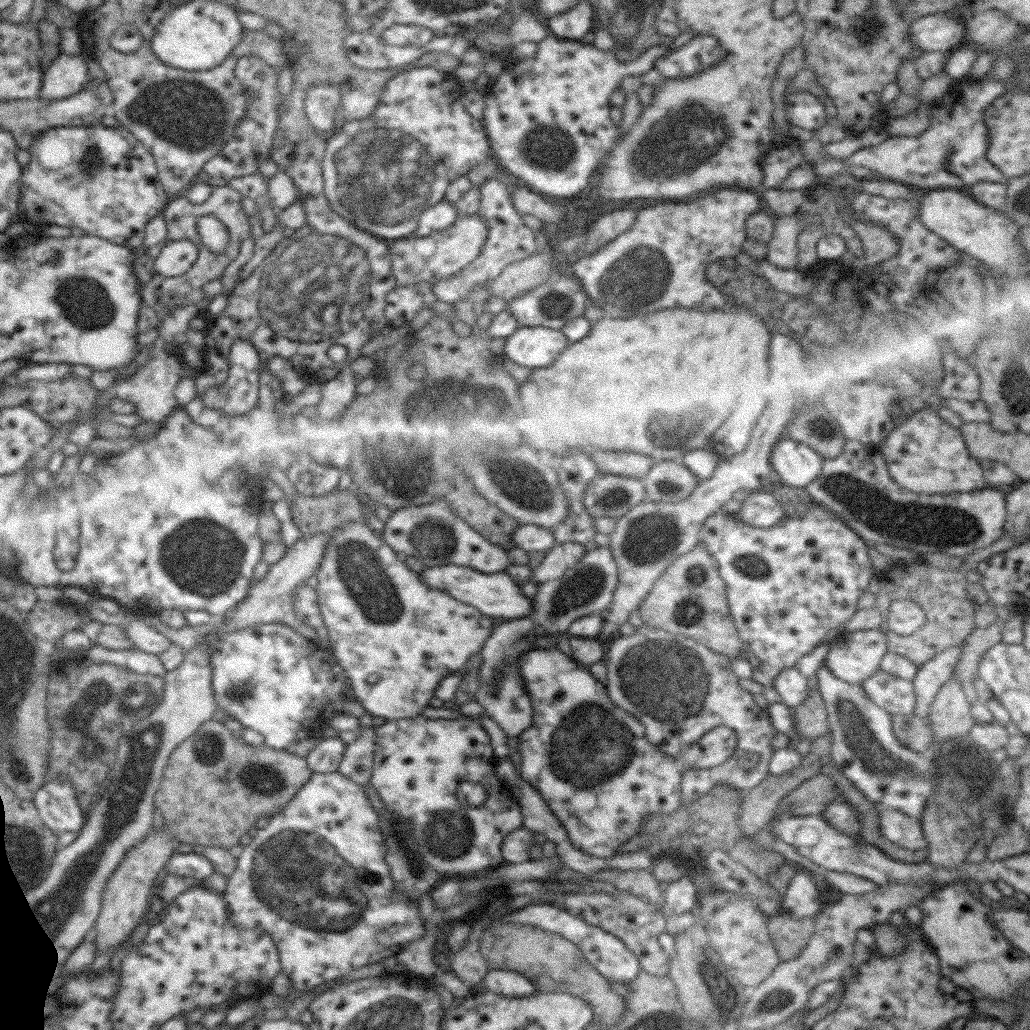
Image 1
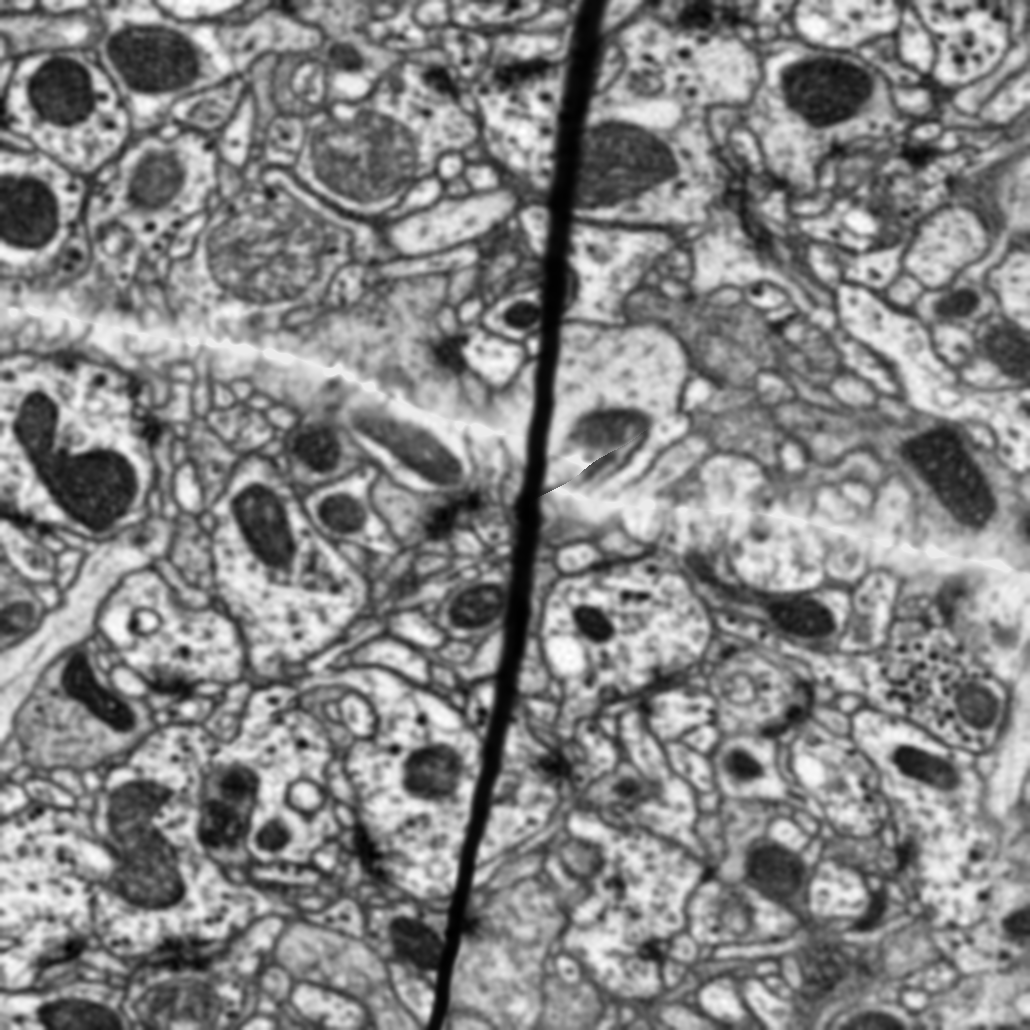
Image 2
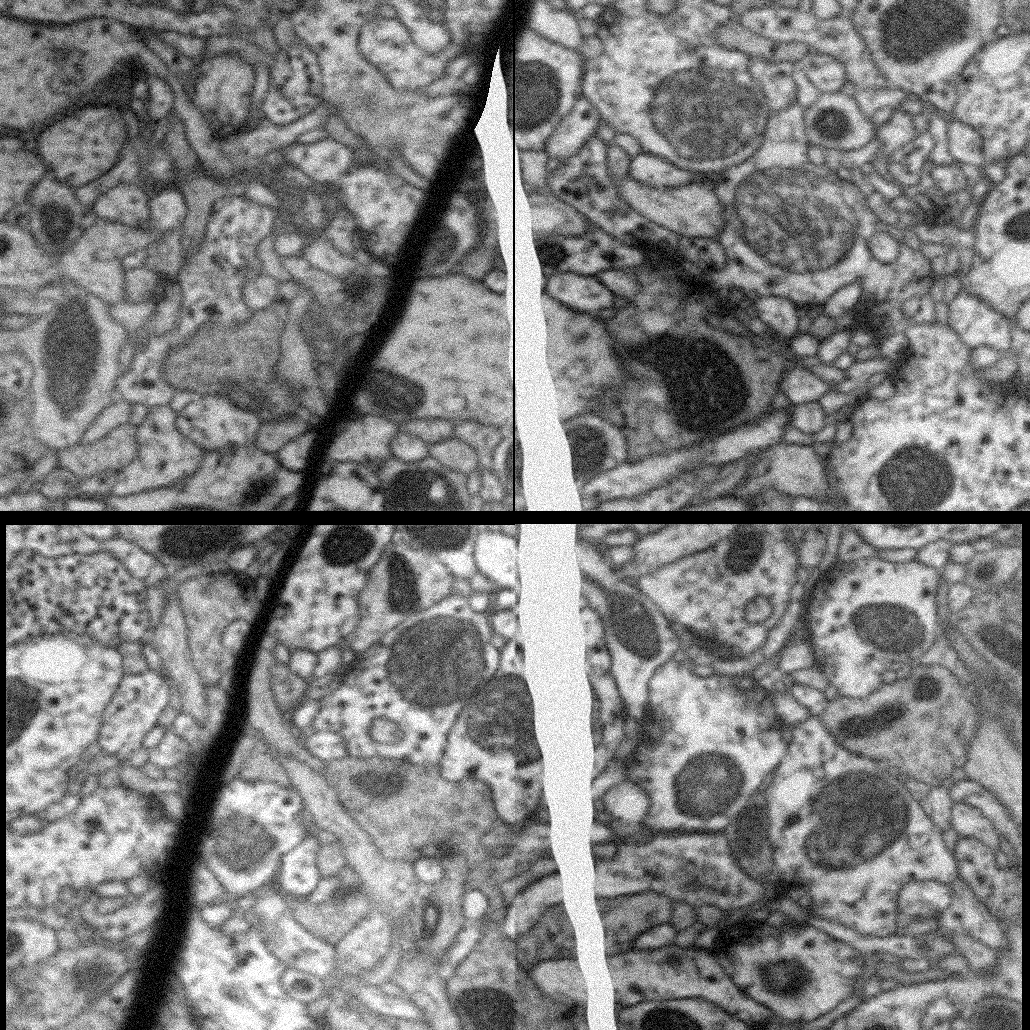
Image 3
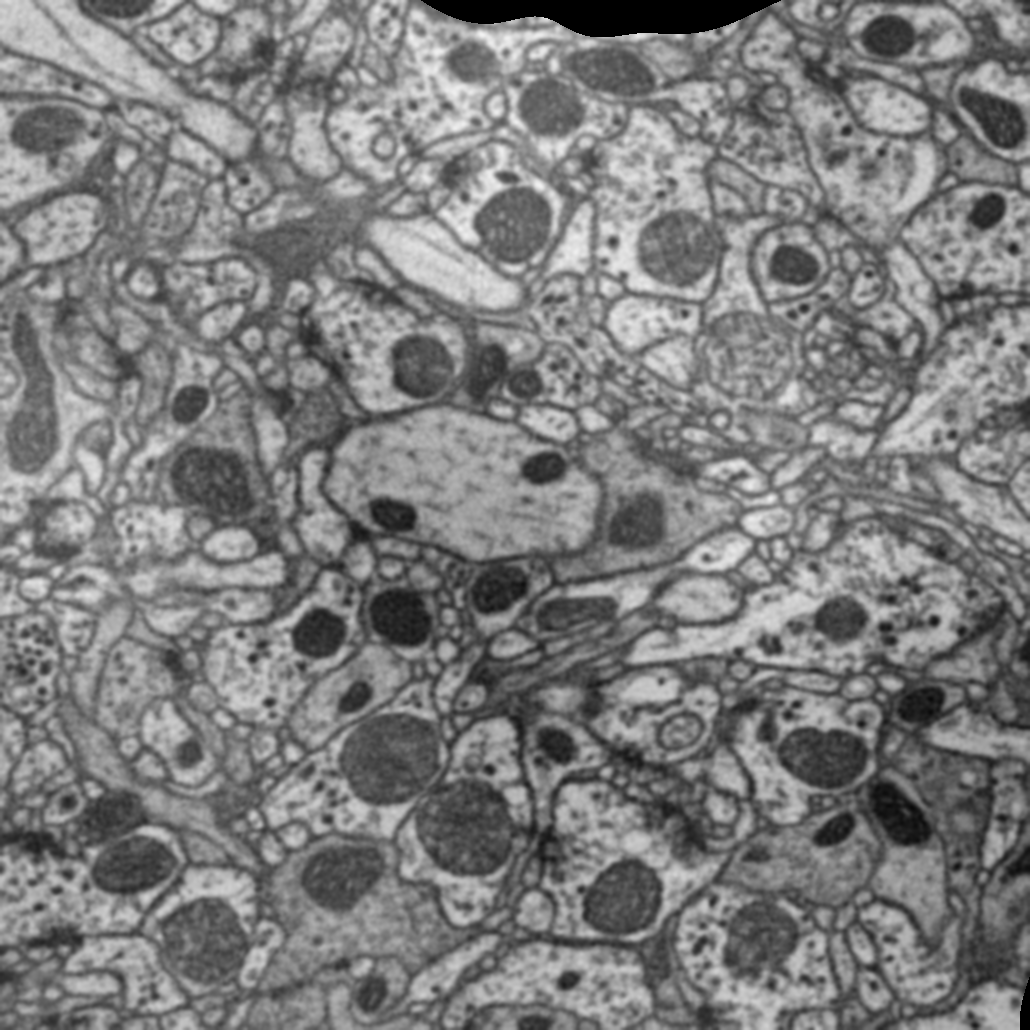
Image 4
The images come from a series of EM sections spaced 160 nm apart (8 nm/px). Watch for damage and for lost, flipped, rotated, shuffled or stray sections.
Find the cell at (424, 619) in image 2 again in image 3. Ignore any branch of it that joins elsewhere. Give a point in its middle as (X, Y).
(687, 537)

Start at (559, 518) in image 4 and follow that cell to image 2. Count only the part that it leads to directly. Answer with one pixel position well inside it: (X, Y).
(587, 396)

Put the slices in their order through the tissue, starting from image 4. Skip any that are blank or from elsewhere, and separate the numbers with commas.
4, 3, 1, 2

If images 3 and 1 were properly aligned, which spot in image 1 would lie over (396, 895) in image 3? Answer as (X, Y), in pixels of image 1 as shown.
(727, 916)

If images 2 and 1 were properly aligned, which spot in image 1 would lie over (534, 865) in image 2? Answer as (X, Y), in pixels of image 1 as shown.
(741, 819)

